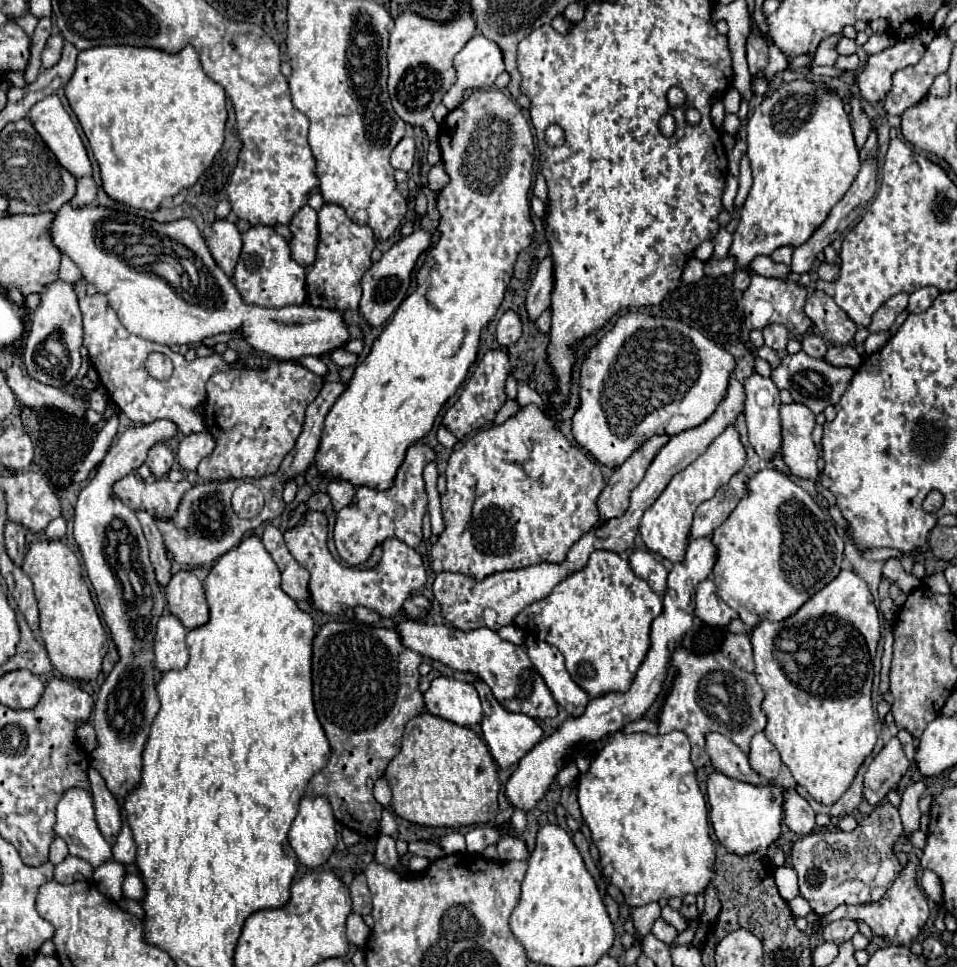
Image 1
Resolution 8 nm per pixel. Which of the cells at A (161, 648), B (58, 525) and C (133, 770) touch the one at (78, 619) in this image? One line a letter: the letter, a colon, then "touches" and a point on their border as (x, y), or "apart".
A: apart
B: touches (51, 538)
C: touches (84, 572)

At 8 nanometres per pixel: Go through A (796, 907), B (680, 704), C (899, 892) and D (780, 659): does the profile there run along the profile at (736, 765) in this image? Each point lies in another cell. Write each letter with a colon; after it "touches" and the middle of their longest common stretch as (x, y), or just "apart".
A: apart
B: touches (724, 736)
C: apart
D: apart

